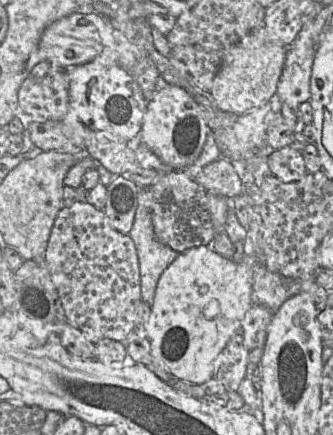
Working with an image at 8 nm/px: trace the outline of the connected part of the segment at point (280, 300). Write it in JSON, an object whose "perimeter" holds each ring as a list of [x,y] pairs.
{"perimeter":[[[256,262],[252,281],[252,302],[275,312],[289,297],[300,292],[299,282],[270,272]]]}

